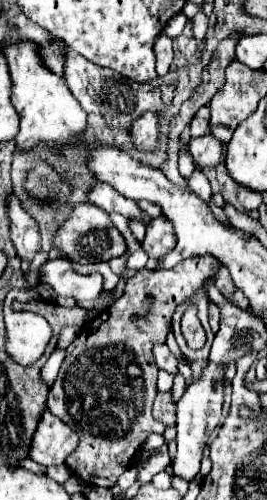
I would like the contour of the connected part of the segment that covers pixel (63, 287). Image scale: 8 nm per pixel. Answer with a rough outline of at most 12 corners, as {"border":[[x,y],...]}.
{"border":[[64,258],[46,260],[38,281],[58,296],[94,300],[102,276],[80,276]]}

